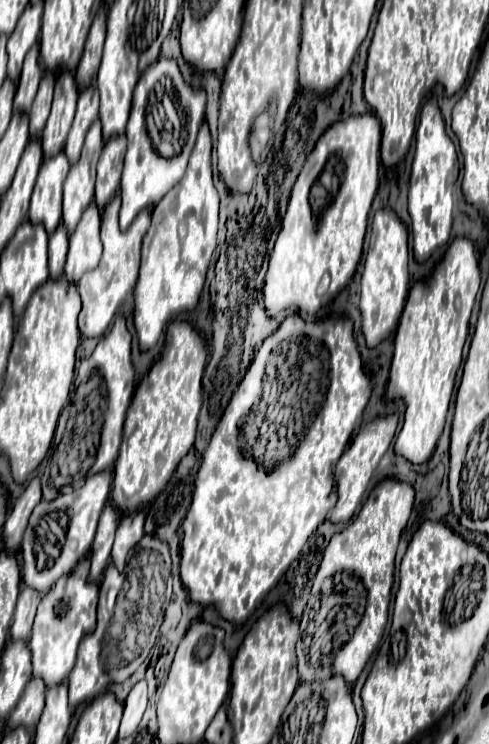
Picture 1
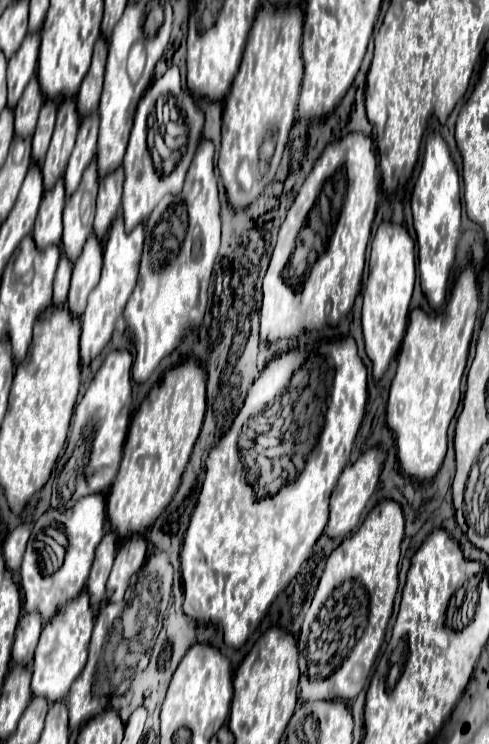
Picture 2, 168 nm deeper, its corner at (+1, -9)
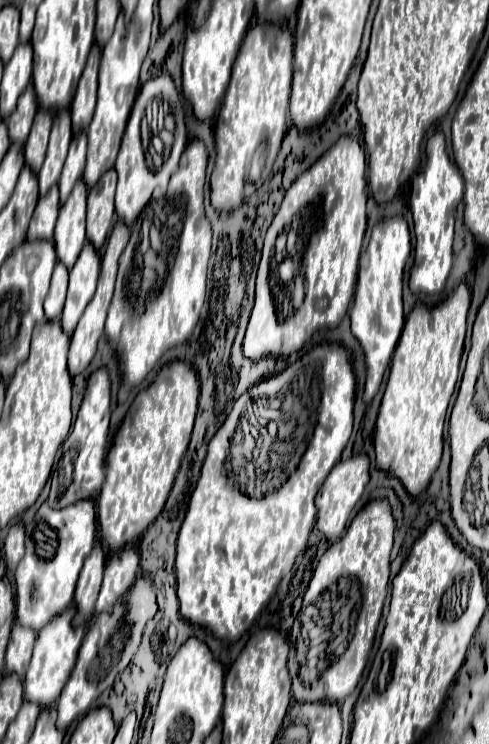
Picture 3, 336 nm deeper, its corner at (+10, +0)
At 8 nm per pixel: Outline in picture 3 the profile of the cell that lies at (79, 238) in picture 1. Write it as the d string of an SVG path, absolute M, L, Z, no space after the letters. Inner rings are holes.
M85 243L81 255L77 257L73 269L69 271L69 289L67 289L67 301L61 315L61 325L65 333L73 333L73 327L77 325L85 305L93 297L97 277L99 277L101 259L91 243Z

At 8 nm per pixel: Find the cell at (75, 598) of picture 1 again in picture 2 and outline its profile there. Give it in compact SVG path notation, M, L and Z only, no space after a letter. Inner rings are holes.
M82 590L78 598L68 602L42 630L36 656L34 656L34 674L32 674L32 694L42 696L54 704L54 700L64 700L70 692L72 682L82 672L88 658L88 644L94 626L94 612L88 602L88 592Z

